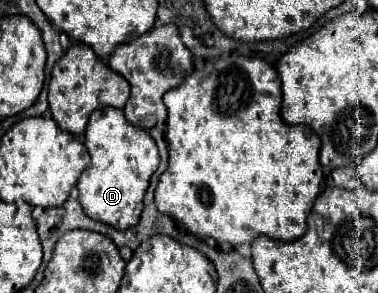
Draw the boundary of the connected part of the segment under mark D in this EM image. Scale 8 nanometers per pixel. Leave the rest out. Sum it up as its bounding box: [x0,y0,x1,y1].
[77,106,159,230]

